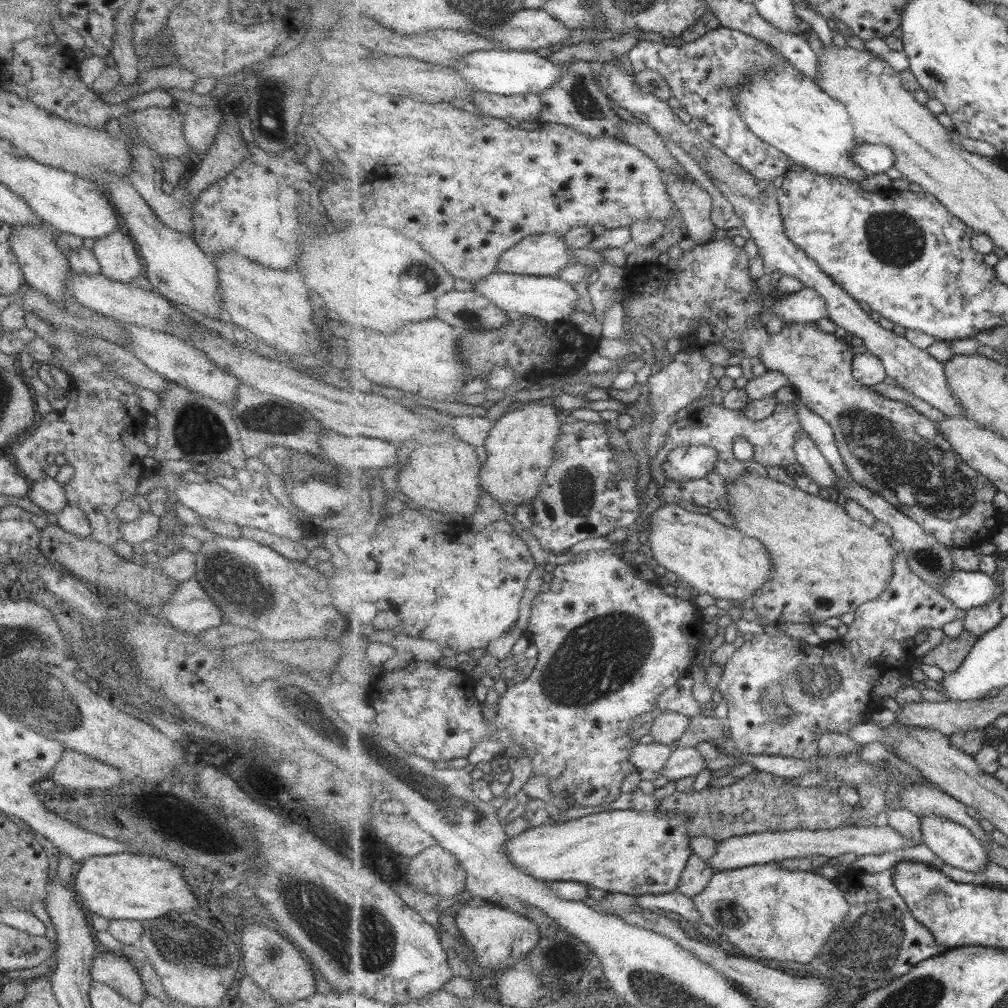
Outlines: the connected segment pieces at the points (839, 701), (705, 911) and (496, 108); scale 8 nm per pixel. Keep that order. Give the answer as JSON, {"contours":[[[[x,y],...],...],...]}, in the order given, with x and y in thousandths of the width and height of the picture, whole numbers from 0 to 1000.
{"contours":[[[[890,549],[887,552],[887,572],[882,576],[881,582],[869,593],[861,598],[855,599],[847,606],[848,614],[843,620],[843,626],[838,630],[831,632],[824,639],[813,638],[813,640],[801,639],[797,632],[785,632],[781,629],[778,631],[768,630],[748,630],[745,635],[740,636],[735,642],[727,648],[726,652],[721,655],[718,661],[717,670],[715,671],[712,684],[716,688],[716,692],[721,694],[721,715],[725,724],[725,731],[728,734],[730,742],[737,744],[743,748],[763,748],[777,751],[789,751],[793,753],[808,753],[814,747],[813,744],[811,731],[815,726],[840,727],[841,724],[854,716],[854,710],[859,710],[858,716],[863,716],[863,709],[871,702],[874,702],[874,696],[878,692],[884,692],[888,688],[888,685],[894,683],[892,673],[903,671],[904,665],[901,664],[906,650],[897,645],[897,637],[900,635],[910,635],[914,629],[918,629],[923,624],[934,624],[938,619],[957,613],[957,605],[949,603],[939,592],[936,591],[930,583],[925,582],[918,577],[905,563],[901,551],[898,549]]],[[[771,855],[759,858],[711,864],[703,879],[688,891],[696,915],[721,929],[741,950],[767,950],[793,956],[805,956],[837,916],[844,904],[843,894],[831,881],[829,873],[820,873],[805,864],[775,862]]],[[[471,90],[466,99],[477,113],[484,113],[489,117],[501,118],[505,115],[513,120],[529,120],[536,118],[538,101],[533,92],[520,94],[497,94],[479,90]]]]}

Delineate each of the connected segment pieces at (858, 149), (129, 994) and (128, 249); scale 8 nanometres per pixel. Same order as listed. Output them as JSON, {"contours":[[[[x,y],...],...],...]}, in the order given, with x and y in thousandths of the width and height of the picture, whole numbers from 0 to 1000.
{"contours":[[[[850,143],[843,151],[843,157],[859,170],[859,177],[880,171],[888,163],[888,153],[877,143]]],[[[98,940],[90,952],[88,970],[114,981],[131,995],[139,996],[145,986],[136,960],[118,946]]],[[[119,227],[111,228],[104,234],[94,235],[89,248],[99,264],[99,271],[108,278],[129,282],[133,276],[142,273],[142,260],[131,237]]]]}

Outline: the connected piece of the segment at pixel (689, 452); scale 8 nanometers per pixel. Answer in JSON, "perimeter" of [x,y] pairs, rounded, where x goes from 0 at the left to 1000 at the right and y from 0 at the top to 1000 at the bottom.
{"perimeter":[[[683,442],[666,446],[660,454],[661,465],[657,468],[663,477],[682,478],[699,474],[706,467],[710,447],[703,442]]]}

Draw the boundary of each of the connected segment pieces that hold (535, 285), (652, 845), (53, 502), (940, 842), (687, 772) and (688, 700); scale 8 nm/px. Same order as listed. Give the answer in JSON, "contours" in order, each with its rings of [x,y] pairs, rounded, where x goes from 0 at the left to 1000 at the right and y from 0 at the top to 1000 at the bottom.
{"contours":[[[[491,270],[476,279],[469,281],[469,288],[482,294],[495,306],[516,310],[518,313],[531,314],[537,318],[550,320],[554,317],[565,317],[566,310],[572,306],[574,292],[568,283],[556,278],[552,274],[527,274]]],[[[608,803],[552,818],[525,820],[511,831],[504,833],[502,846],[515,861],[533,873],[572,875],[604,887],[619,886],[634,891],[642,887],[664,887],[673,883],[678,864],[689,846],[687,841],[687,830],[685,812],[680,807],[665,809],[655,803],[651,805]]],[[[46,471],[45,474],[33,478],[25,494],[41,506],[54,510],[66,501],[63,480]]],[[[914,807],[912,810],[915,835],[937,856],[964,866],[976,864],[983,856],[977,838],[962,821],[930,807]]],[[[672,742],[667,746],[660,762],[654,768],[665,774],[673,775],[678,772],[691,770],[699,764],[699,752],[693,744],[688,742]]],[[[686,669],[673,675],[672,679],[662,684],[653,694],[653,702],[658,705],[668,705],[688,711],[695,706],[695,697],[688,692],[688,673]]]]}

